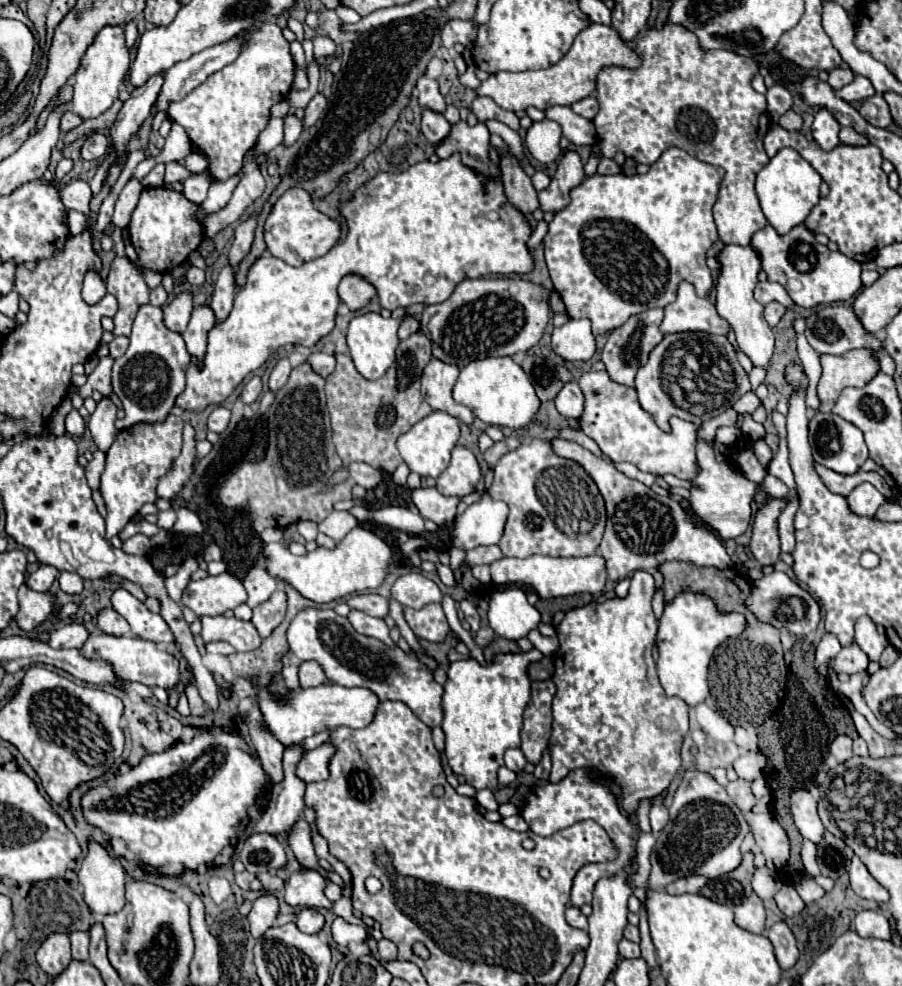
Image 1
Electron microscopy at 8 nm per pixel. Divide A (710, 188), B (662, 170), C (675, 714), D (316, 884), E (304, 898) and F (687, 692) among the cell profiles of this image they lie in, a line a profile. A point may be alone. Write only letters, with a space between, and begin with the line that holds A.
A B
C
D E
F

